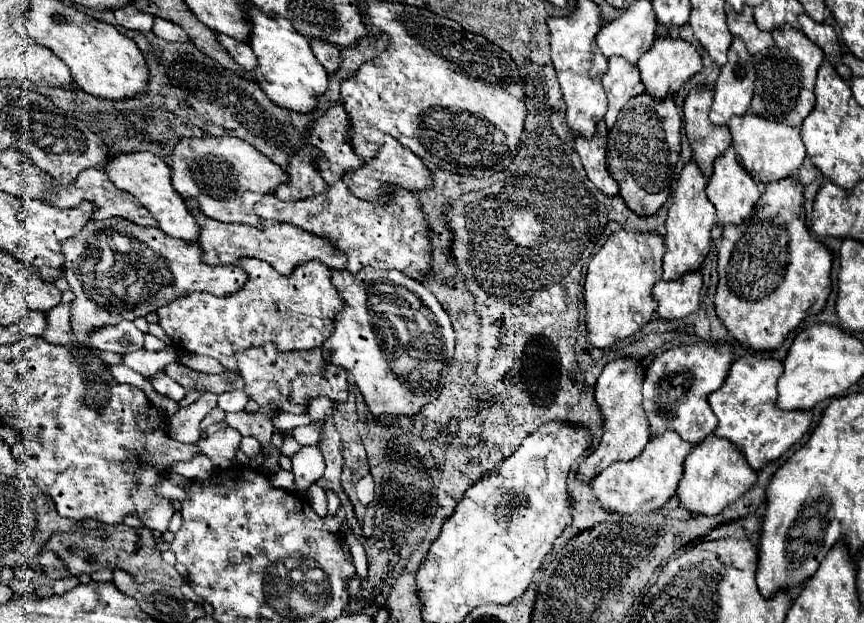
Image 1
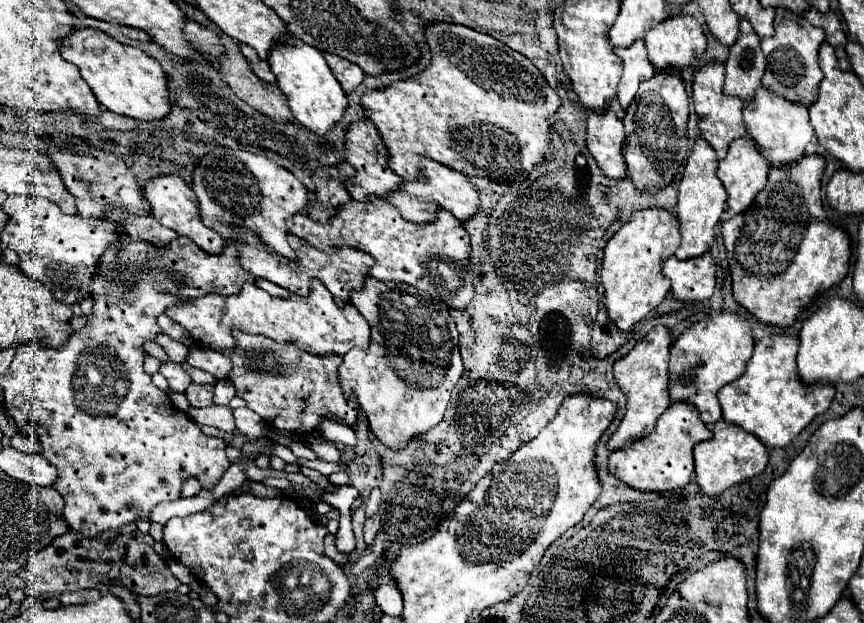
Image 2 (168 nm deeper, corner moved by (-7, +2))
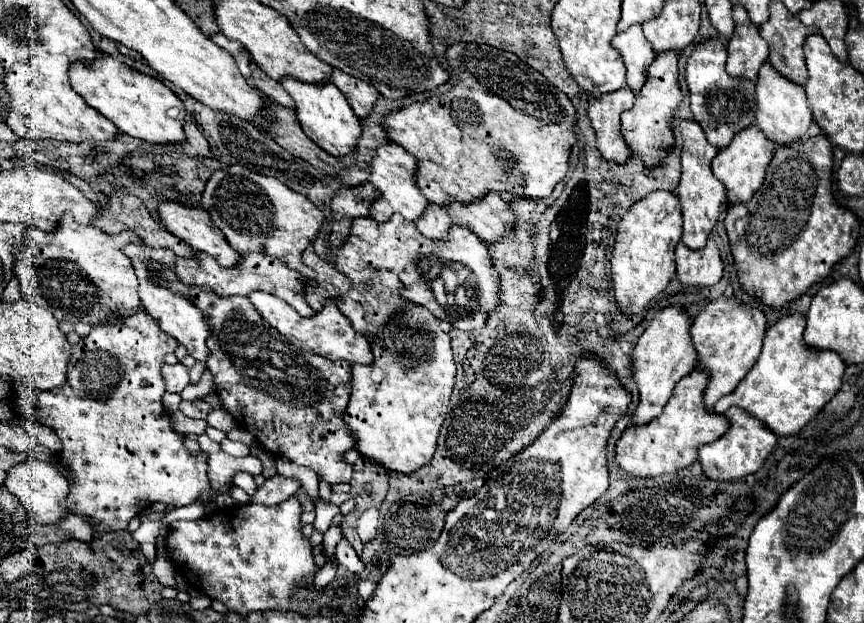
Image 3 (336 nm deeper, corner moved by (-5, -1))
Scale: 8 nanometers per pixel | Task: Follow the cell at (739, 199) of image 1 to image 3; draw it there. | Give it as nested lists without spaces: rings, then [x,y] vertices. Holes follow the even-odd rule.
[[[750,125],[742,133],[736,133],[736,137],[728,145],[728,149],[718,151],[718,155],[712,159],[712,173],[716,175],[718,181],[724,183],[730,203],[750,201],[750,197],[762,187],[766,167],[774,157],[774,149],[776,149],[774,143],[766,141],[766,137],[762,137],[762,133],[758,133],[756,125]]]

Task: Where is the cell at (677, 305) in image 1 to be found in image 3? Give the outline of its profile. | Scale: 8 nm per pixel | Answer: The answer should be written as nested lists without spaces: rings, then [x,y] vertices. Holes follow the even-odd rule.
[[[714,239],[700,251],[686,249],[682,243],[676,247],[676,279],[682,285],[712,287],[722,277],[722,259]]]

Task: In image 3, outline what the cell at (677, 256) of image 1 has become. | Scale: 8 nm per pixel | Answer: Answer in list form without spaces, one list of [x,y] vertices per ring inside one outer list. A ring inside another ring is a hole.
[[[682,121],[680,127],[682,127],[684,145],[682,145],[682,177],[676,189],[676,197],[682,205],[682,217],[684,217],[682,243],[688,249],[702,249],[708,241],[710,231],[718,221],[720,205],[726,199],[726,191],[724,191],[724,185],[710,171],[710,161],[718,151],[708,143],[700,125],[696,121]]]

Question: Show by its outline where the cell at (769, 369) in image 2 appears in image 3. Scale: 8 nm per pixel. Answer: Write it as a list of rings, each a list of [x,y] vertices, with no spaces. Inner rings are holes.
[[[798,313],[784,315],[768,327],[756,365],[730,395],[716,401],[714,411],[722,413],[722,407],[740,407],[762,421],[776,437],[790,437],[816,417],[840,389],[846,365],[842,365],[834,353],[810,353],[810,349],[802,345],[804,327],[806,319]]]

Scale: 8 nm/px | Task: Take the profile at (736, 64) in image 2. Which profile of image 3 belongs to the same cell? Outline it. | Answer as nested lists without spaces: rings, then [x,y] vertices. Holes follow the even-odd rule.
[[[740,5],[734,7],[734,21],[736,21],[736,31],[728,41],[726,73],[730,77],[756,81],[758,69],[764,65],[768,57],[768,45],[766,41],[762,41],[758,27],[750,25],[746,9],[742,9]]]

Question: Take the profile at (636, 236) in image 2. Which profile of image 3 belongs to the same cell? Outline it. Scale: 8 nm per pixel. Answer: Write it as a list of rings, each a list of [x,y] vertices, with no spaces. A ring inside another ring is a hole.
[[[654,191],[638,205],[632,205],[618,223],[618,235],[612,251],[614,301],[624,315],[638,315],[662,293],[674,277],[674,249],[682,235],[680,203],[672,193]]]

